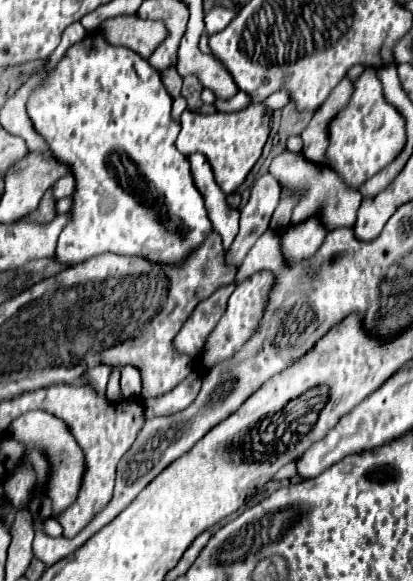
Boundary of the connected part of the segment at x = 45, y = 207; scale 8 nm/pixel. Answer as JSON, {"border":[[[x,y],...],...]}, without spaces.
{"border":[[[46,191],[46,195],[42,197],[42,203],[38,205],[38,209],[34,213],[30,213],[28,217],[30,219],[36,219],[36,221],[52,221],[54,219],[54,199],[52,199],[52,191]]]}

